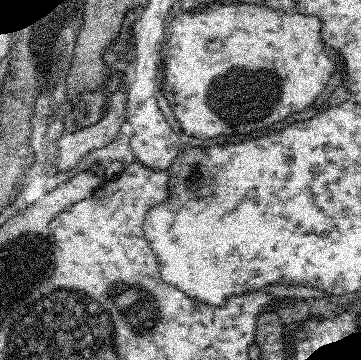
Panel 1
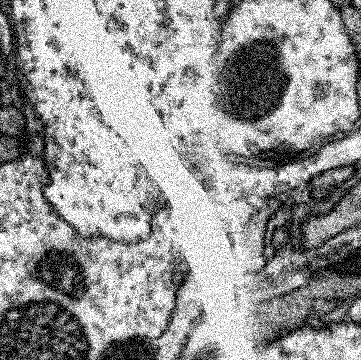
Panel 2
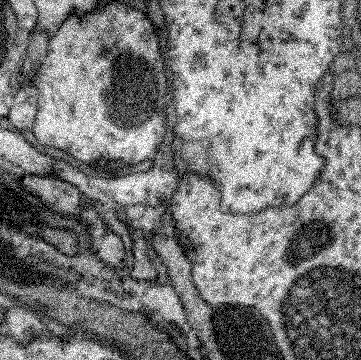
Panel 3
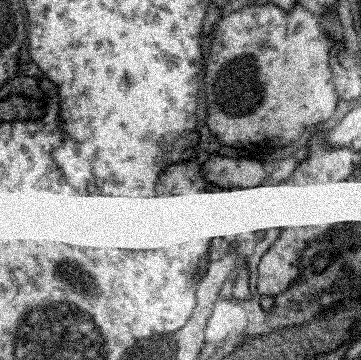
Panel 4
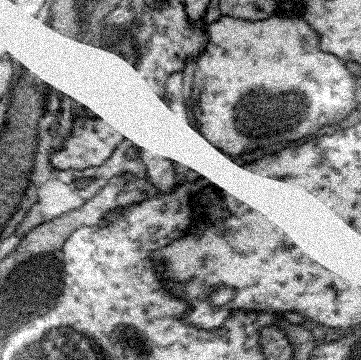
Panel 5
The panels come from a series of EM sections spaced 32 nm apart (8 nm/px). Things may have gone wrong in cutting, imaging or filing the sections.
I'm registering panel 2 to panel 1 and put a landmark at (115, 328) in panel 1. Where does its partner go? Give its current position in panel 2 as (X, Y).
(41, 300)

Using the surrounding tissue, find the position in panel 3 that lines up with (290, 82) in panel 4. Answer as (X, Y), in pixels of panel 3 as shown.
(80, 101)

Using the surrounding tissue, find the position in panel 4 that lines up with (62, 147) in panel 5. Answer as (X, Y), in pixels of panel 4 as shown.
(281, 301)

